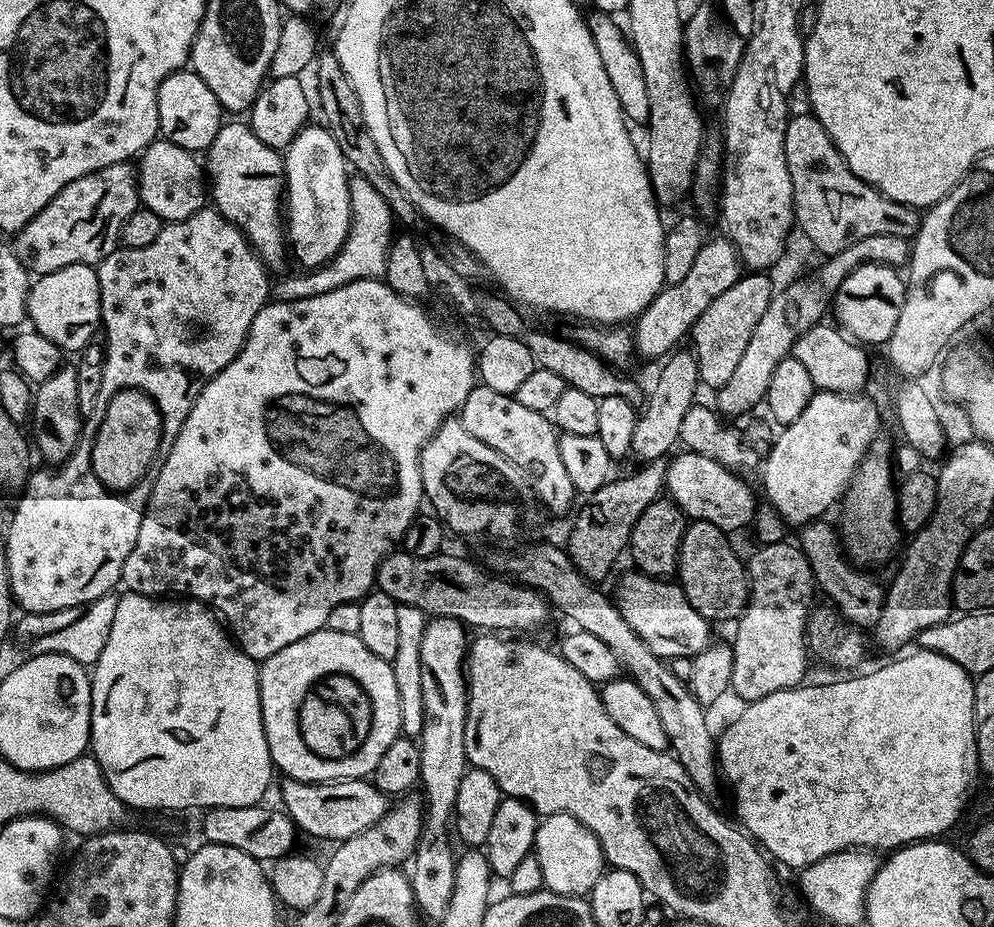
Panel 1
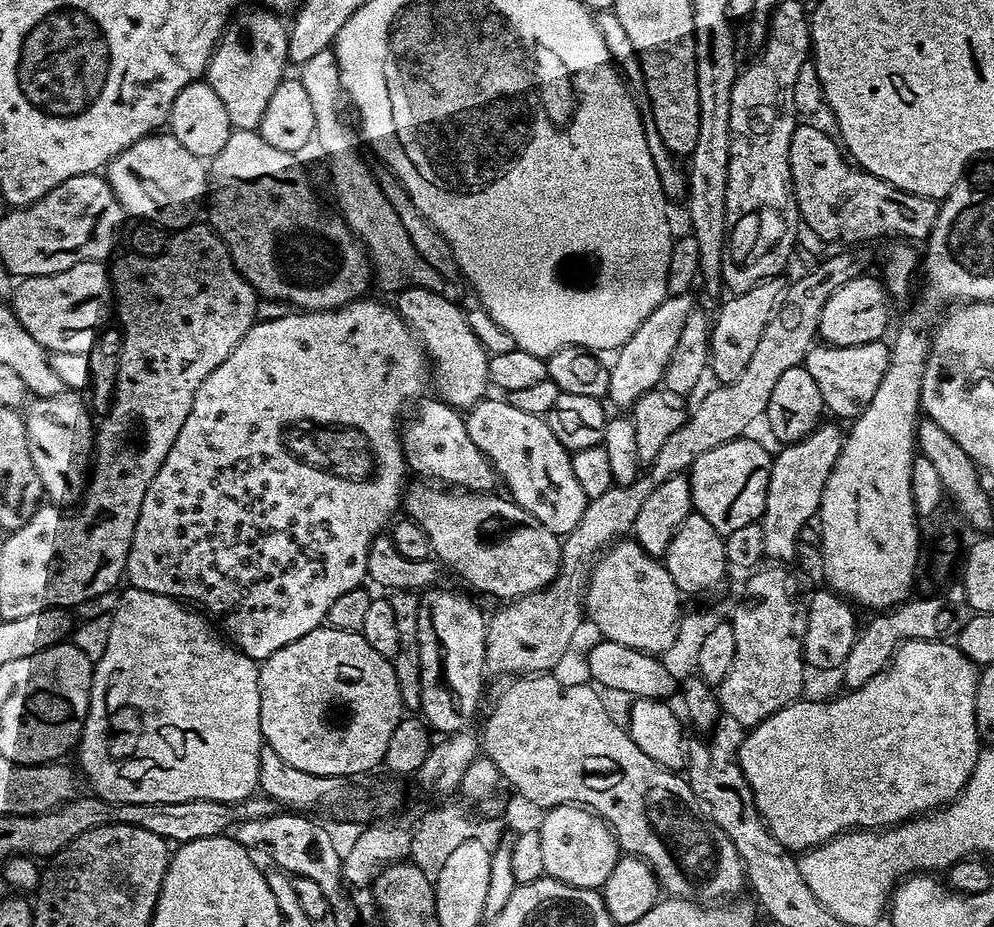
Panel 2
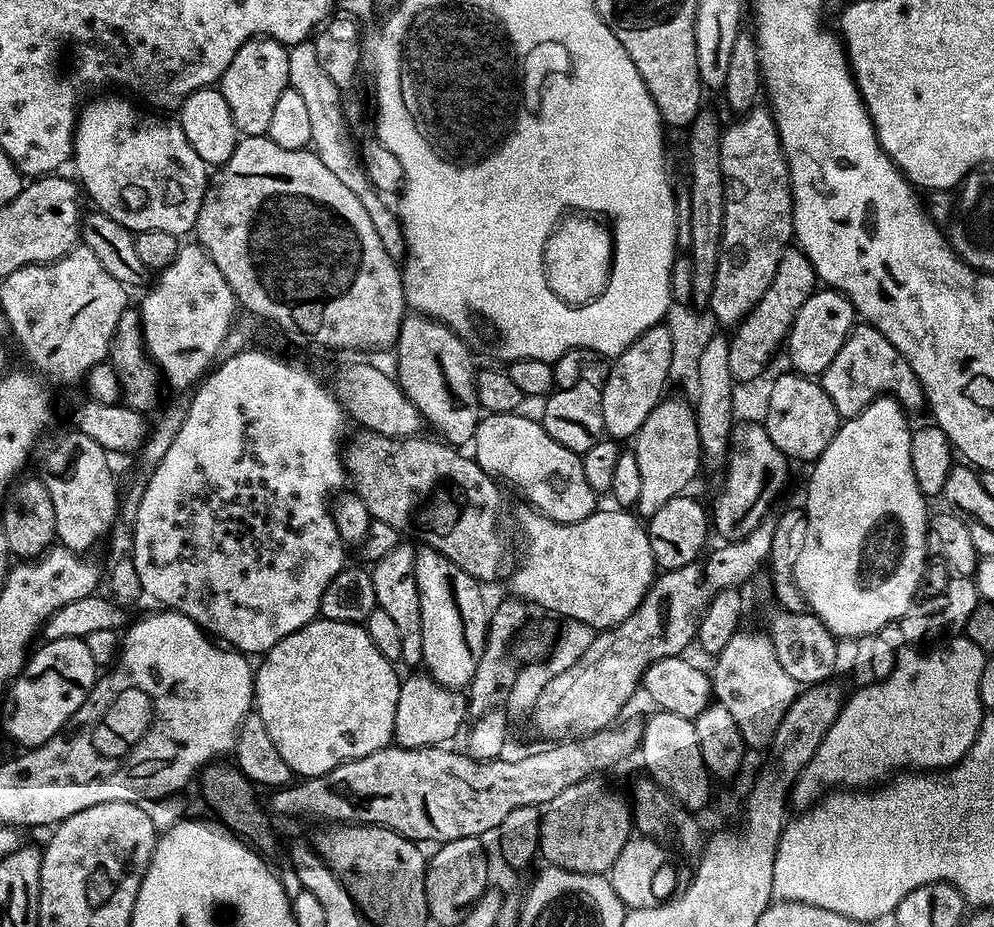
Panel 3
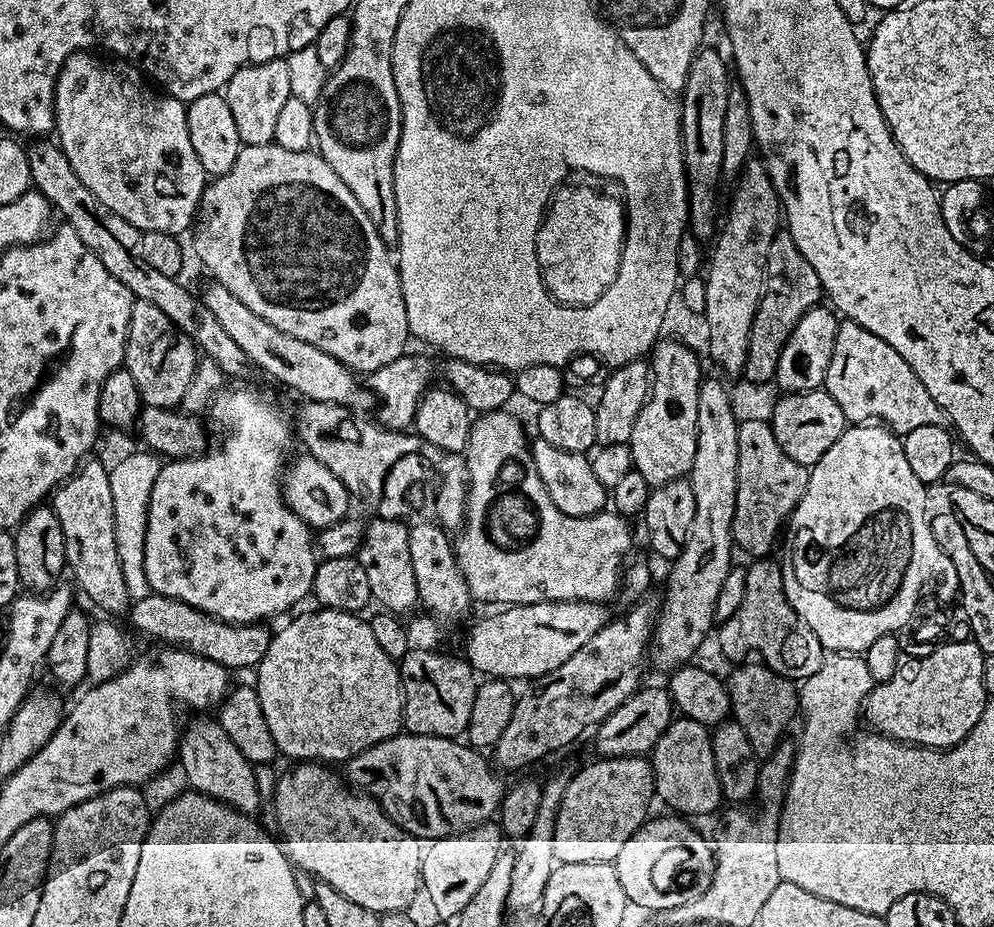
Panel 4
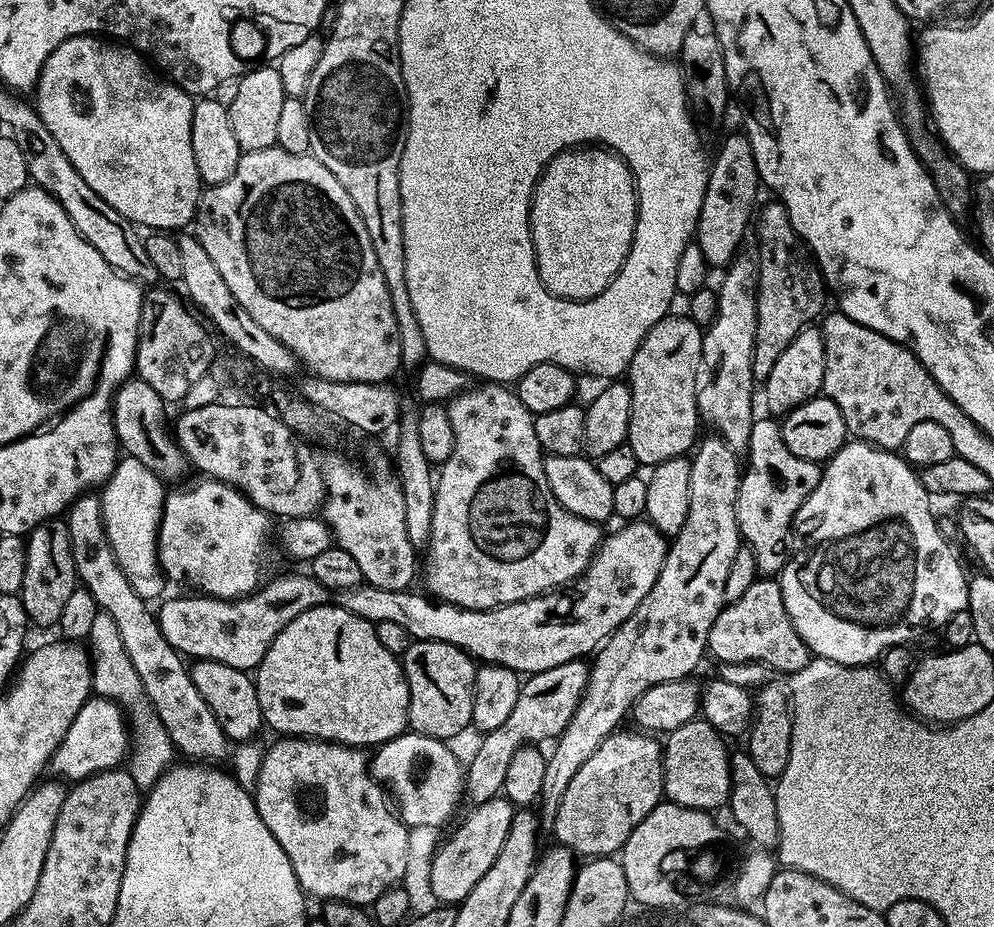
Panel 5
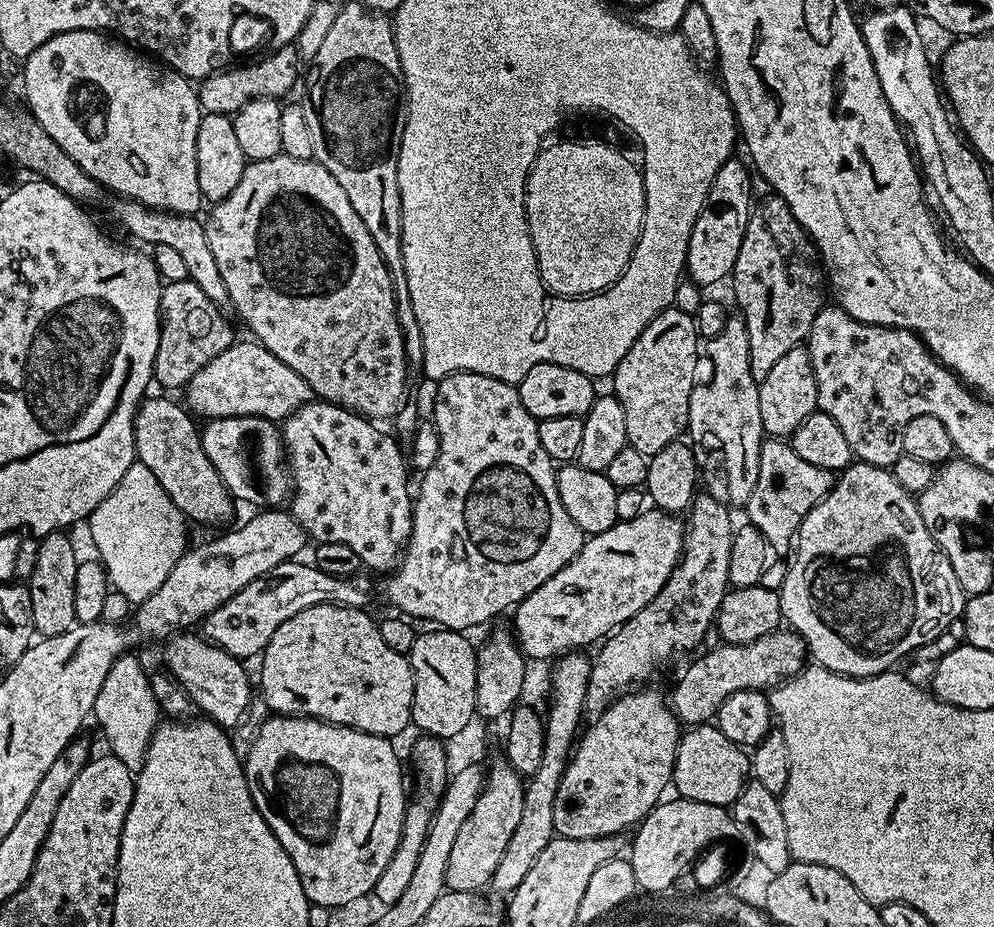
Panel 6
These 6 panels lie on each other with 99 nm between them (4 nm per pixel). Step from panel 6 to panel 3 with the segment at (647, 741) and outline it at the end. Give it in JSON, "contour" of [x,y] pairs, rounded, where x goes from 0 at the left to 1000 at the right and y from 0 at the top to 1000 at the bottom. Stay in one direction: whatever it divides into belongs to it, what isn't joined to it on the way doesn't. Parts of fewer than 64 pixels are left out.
{"contour":[[[593,839],[565,852],[561,861],[557,861],[549,868],[546,868],[543,881],[543,917],[542,922],[548,923],[550,931],[556,936],[568,936],[574,941],[586,943],[615,942],[622,921],[626,921],[626,913],[634,905],[638,898],[638,886],[636,874],[631,862],[628,863],[620,854],[607,850],[603,840]]]}

